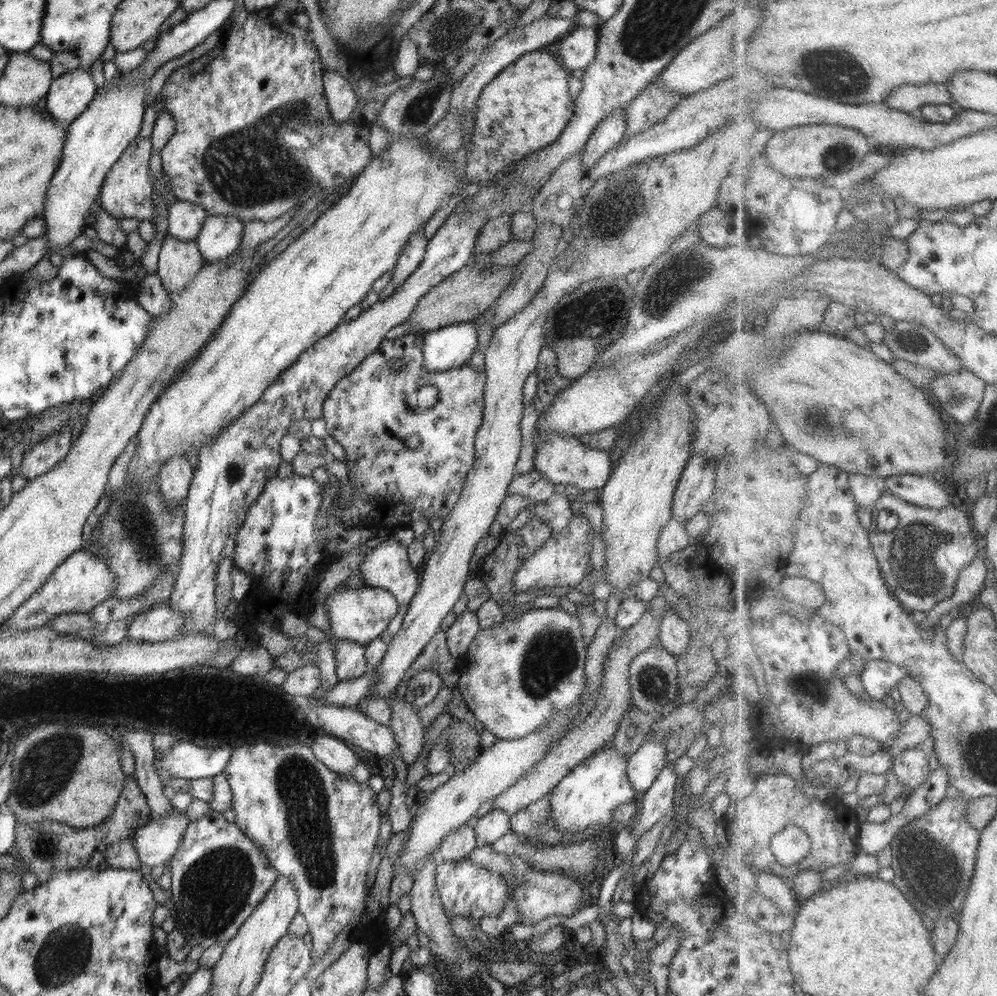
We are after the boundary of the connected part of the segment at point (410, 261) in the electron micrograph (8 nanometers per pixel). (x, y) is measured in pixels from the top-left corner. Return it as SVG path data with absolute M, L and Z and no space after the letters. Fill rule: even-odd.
M420 227L412 233L408 242L404 244L400 251L396 266L393 268L391 282L397 287L420 266L424 258L425 250L429 240L424 235L424 229Z

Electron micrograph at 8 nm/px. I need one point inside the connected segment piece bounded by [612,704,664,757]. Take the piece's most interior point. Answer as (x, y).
(633, 729)

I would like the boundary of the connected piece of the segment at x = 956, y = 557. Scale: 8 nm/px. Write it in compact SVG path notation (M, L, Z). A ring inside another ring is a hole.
M887 489L873 511L876 519L882 510L897 513L900 518L899 526L892 532L884 532L877 522L871 532L873 548L879 556L887 583L911 612L934 610L940 602L954 596L962 571L970 568L979 557L975 523L968 512L954 505L943 509L923 507Z

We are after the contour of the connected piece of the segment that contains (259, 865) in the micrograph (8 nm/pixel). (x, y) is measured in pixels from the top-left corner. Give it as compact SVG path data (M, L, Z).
M213 809L186 825L180 846L167 865L170 866L172 876L172 887L167 894L174 900L176 918L186 928L186 932L206 949L218 943L225 946L236 936L242 923L246 922L264 896L268 895L278 876L256 843L236 823L228 822L222 813Z

